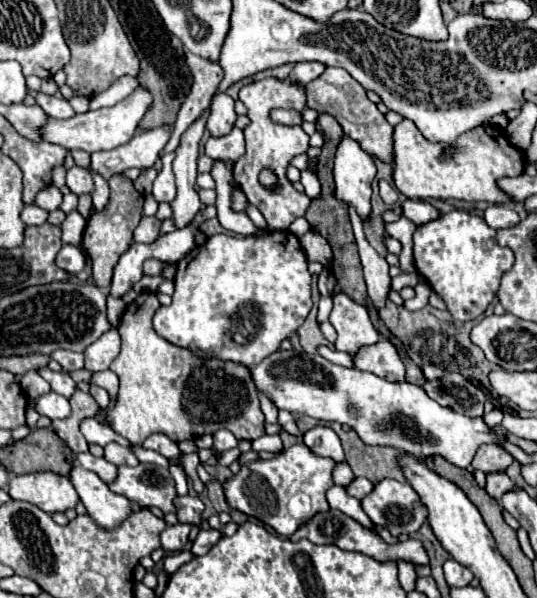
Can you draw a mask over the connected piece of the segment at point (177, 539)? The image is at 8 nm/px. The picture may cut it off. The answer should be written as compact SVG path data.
M174 525L174 527L166 527L162 531L162 549L166 553L178 553L186 547L188 543L188 533L190 533L192 525Z

